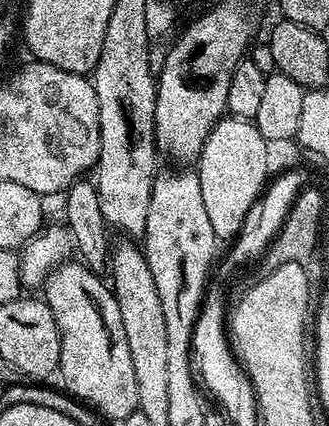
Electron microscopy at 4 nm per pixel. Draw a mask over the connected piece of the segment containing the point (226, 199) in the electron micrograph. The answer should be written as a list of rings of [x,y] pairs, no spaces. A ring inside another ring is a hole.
[[[224,117],[209,133],[197,160],[197,174],[201,181],[201,197],[209,213],[209,225],[213,225],[216,240],[234,240],[249,209],[253,209],[263,194],[269,182],[267,147],[268,140],[261,137],[250,119]]]

